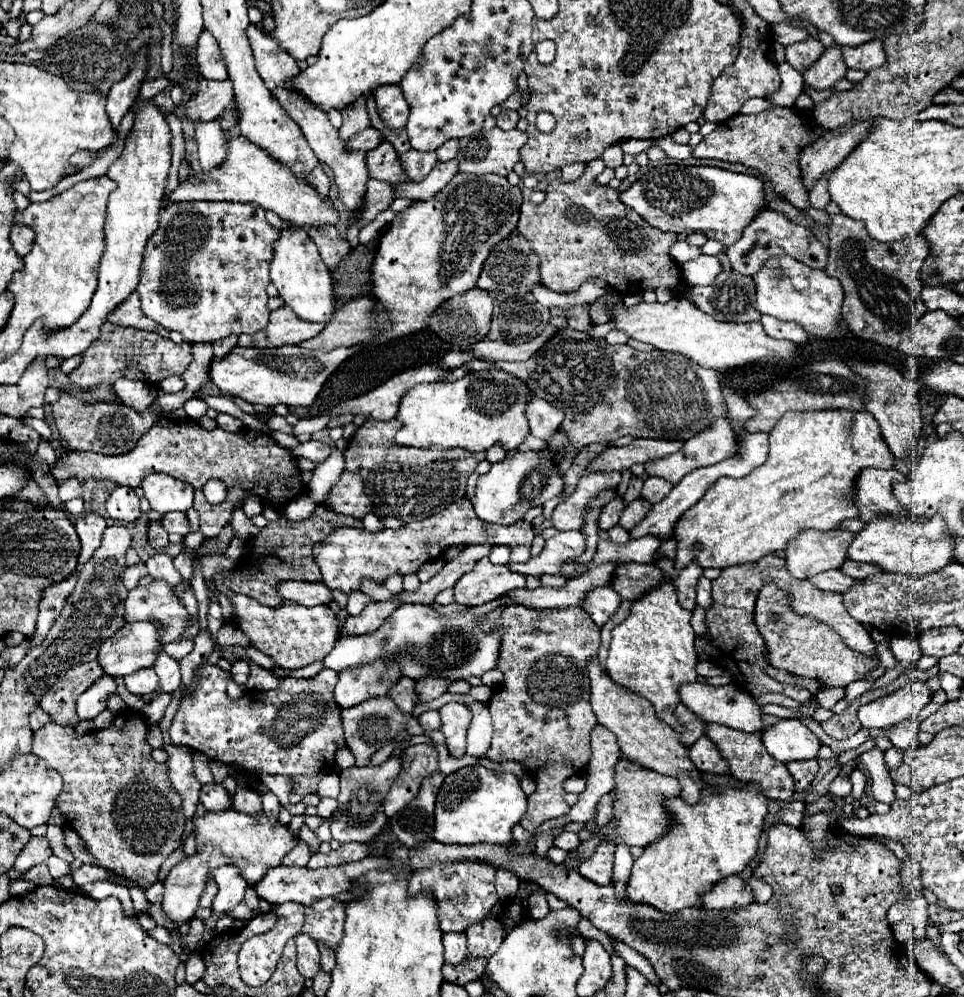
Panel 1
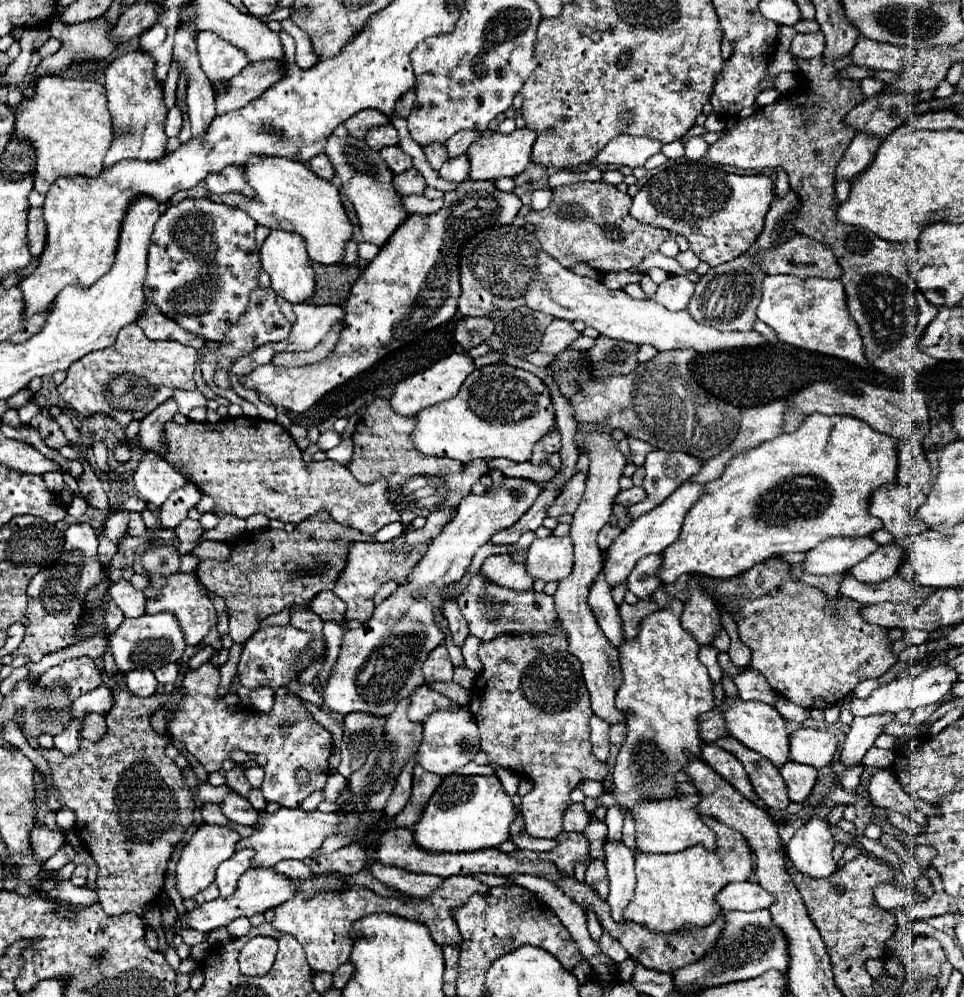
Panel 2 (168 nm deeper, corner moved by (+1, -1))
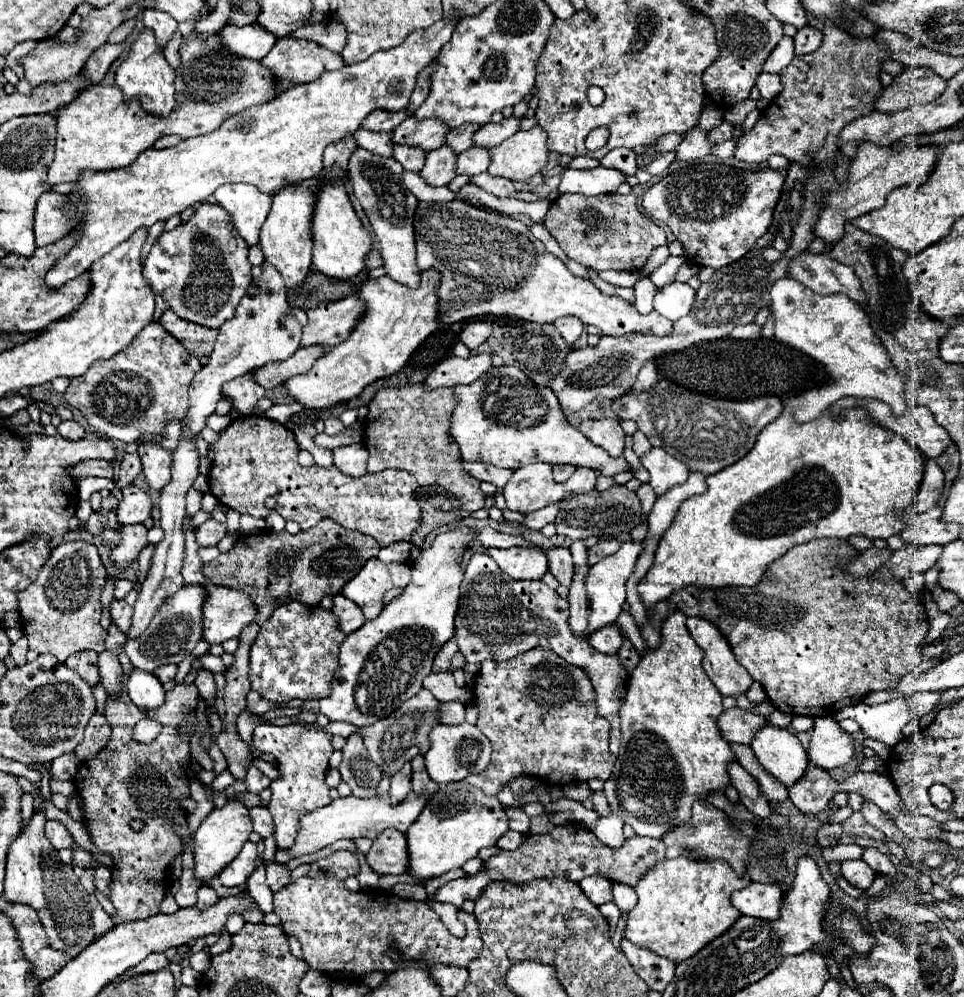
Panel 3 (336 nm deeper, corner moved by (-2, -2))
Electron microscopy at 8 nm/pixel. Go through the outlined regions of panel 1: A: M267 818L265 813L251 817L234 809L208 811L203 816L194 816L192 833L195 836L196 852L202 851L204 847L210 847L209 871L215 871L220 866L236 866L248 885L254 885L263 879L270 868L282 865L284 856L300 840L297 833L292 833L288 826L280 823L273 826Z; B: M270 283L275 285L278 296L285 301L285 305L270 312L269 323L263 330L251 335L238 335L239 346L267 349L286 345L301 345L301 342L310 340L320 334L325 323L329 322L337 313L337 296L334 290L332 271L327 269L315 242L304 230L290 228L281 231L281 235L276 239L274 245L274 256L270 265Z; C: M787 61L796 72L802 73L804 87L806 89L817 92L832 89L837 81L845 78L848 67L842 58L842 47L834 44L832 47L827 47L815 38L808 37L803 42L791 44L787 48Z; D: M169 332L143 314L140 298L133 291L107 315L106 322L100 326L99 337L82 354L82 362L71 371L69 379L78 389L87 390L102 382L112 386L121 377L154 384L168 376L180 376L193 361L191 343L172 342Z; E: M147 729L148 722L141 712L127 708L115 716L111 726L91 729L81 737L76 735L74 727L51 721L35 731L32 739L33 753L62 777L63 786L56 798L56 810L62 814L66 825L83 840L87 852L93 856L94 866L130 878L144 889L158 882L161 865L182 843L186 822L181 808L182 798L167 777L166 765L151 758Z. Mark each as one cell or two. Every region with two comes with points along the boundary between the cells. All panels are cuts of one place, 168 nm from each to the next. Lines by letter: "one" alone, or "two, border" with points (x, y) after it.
A: one
B: two, border (285, 305), (306, 321), (321, 321), (324, 323)
C: two, border (826, 48), (809, 67), (801, 72)
D: two, border (106, 321), (118, 325), (156, 331), (167, 337)
E: one

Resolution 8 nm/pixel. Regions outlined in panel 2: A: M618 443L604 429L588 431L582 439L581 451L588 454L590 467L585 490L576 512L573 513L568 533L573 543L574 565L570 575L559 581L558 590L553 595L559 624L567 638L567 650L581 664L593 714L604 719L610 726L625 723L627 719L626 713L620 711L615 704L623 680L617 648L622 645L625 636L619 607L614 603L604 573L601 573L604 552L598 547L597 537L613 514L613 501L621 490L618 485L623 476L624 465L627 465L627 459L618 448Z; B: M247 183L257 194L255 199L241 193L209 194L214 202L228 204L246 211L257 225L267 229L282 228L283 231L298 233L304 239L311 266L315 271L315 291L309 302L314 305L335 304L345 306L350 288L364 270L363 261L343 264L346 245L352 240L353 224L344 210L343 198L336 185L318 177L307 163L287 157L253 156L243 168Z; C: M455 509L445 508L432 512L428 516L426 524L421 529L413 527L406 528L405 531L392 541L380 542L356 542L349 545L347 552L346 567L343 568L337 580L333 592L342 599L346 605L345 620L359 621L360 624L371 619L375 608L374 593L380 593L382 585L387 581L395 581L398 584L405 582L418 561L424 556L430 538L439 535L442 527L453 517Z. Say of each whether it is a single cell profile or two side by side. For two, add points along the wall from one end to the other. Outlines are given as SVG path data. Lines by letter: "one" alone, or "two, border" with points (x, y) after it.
A: two, border (600, 571), (589, 588), (587, 604), (595, 616), (595, 620), (603, 635), (616, 648)
B: two, border (311, 262), (327, 264), (342, 264)
C: one

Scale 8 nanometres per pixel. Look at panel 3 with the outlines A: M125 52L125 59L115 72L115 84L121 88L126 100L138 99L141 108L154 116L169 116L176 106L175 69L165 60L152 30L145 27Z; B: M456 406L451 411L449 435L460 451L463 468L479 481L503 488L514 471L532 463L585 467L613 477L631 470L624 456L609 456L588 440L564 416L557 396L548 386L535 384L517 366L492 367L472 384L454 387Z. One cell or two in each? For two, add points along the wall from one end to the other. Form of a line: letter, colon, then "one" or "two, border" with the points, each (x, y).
A: one
B: two, border (464, 462), (490, 463), (514, 470)

